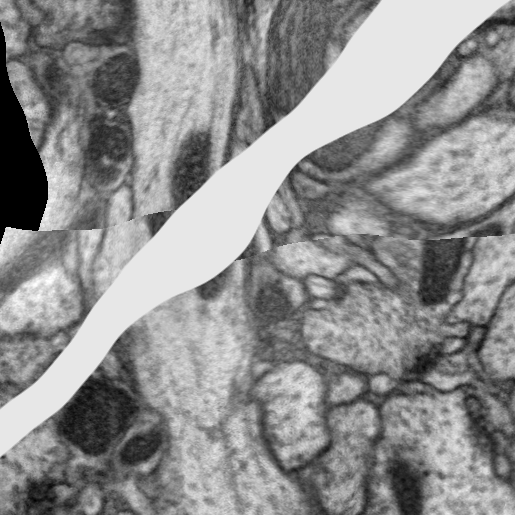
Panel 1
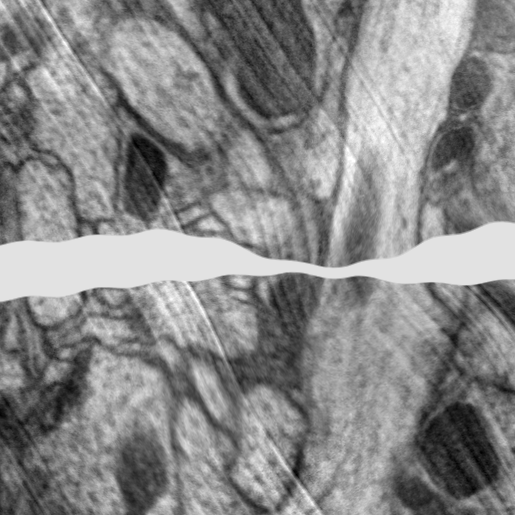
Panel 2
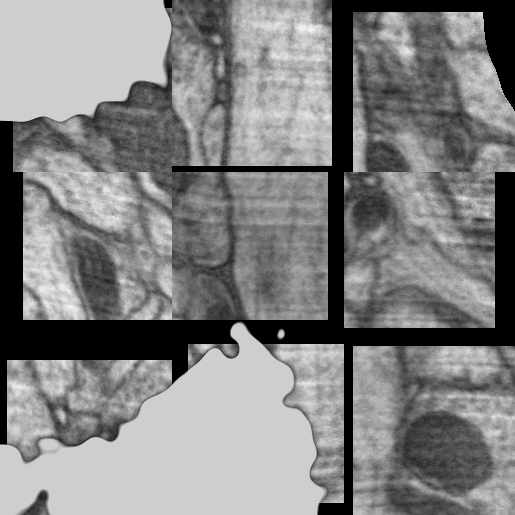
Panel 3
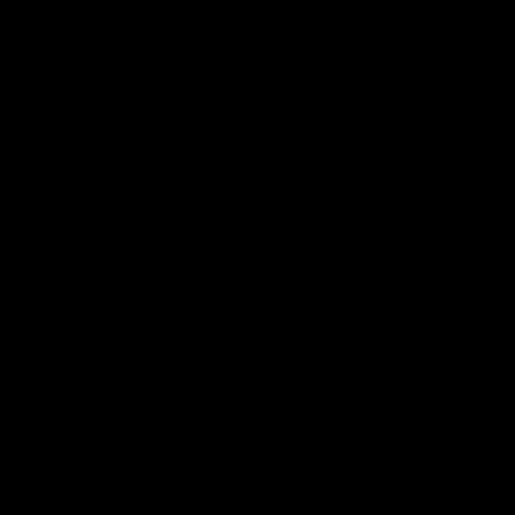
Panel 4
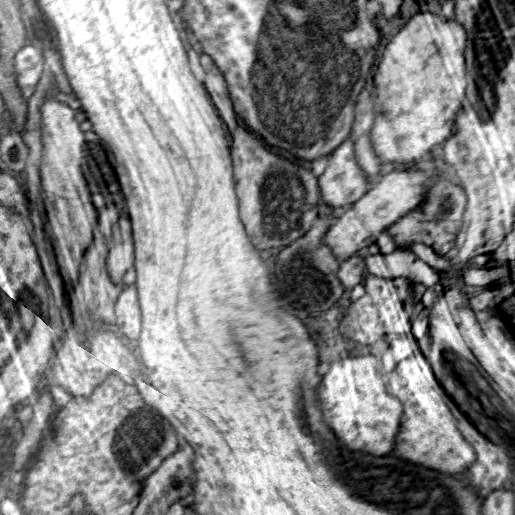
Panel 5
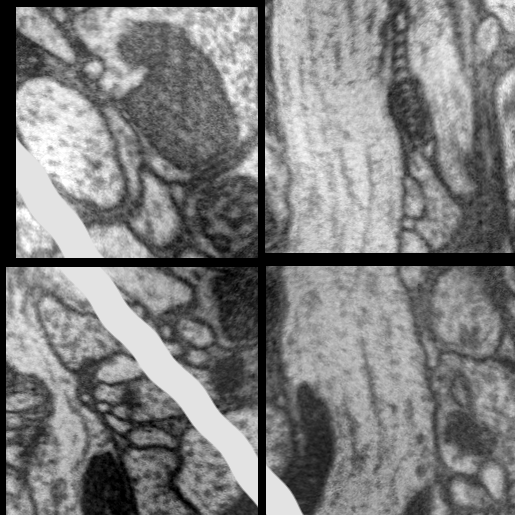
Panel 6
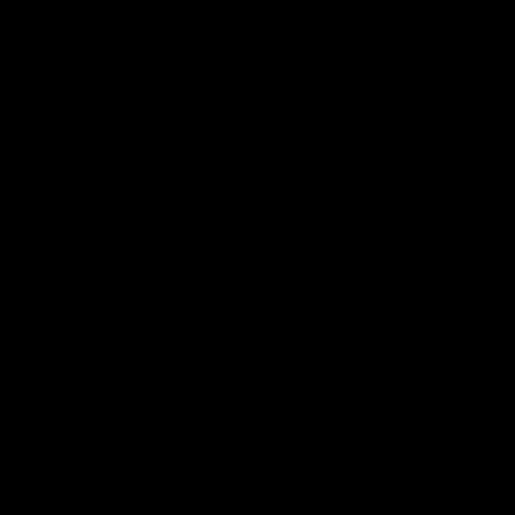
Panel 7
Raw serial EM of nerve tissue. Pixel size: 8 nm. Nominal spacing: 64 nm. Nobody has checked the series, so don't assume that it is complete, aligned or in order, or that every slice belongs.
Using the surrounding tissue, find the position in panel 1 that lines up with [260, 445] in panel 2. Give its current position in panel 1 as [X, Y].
[306, 403]

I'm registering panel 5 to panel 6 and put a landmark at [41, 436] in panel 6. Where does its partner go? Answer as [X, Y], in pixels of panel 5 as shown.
[488, 309]

